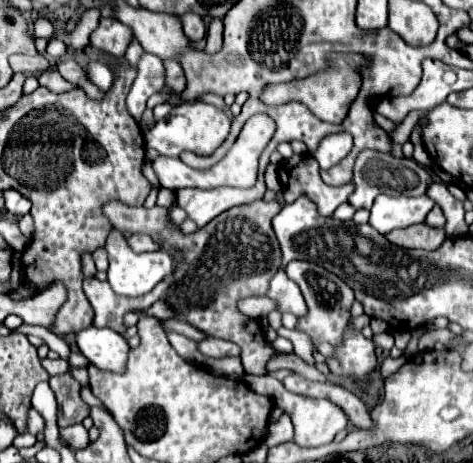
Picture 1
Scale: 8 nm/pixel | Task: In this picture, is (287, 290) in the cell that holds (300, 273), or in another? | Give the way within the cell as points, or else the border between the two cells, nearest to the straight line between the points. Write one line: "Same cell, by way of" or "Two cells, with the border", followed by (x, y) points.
Two cells, with the border (284, 268), (289, 279), (292, 279), (299, 285), (301, 293), (305, 298), (307, 314), (298, 318)

